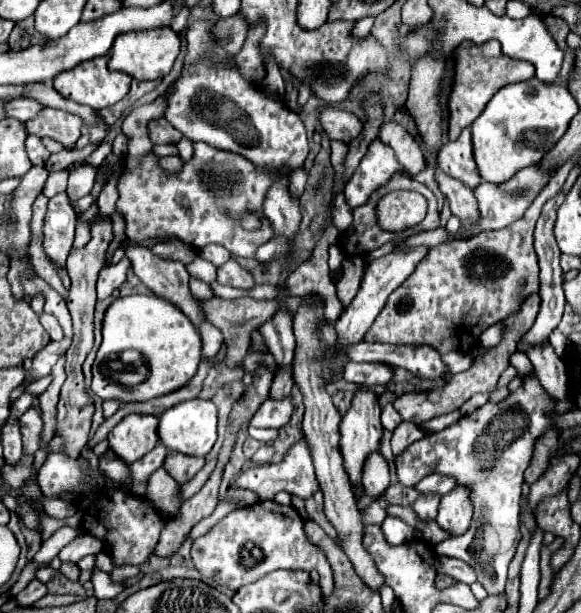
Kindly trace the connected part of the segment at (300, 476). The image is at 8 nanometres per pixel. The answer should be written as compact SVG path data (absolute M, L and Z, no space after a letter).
M300 441L296 443L284 457L282 463L274 465L274 463L268 463L268 465L258 465L258 467L252 467L248 471L242 471L240 477L234 481L236 487L242 487L242 489L252 489L260 495L260 499L274 499L274 495L278 491L288 491L290 495L296 495L300 499L308 499L312 497L320 485L318 485L318 479L316 479L316 473L314 473L314 465L312 465L312 457L308 453L308 445L306 441Z

